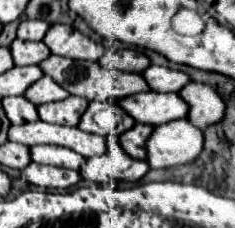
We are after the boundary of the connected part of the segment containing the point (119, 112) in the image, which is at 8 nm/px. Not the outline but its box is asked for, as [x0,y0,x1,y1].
[82,102,134,134]

